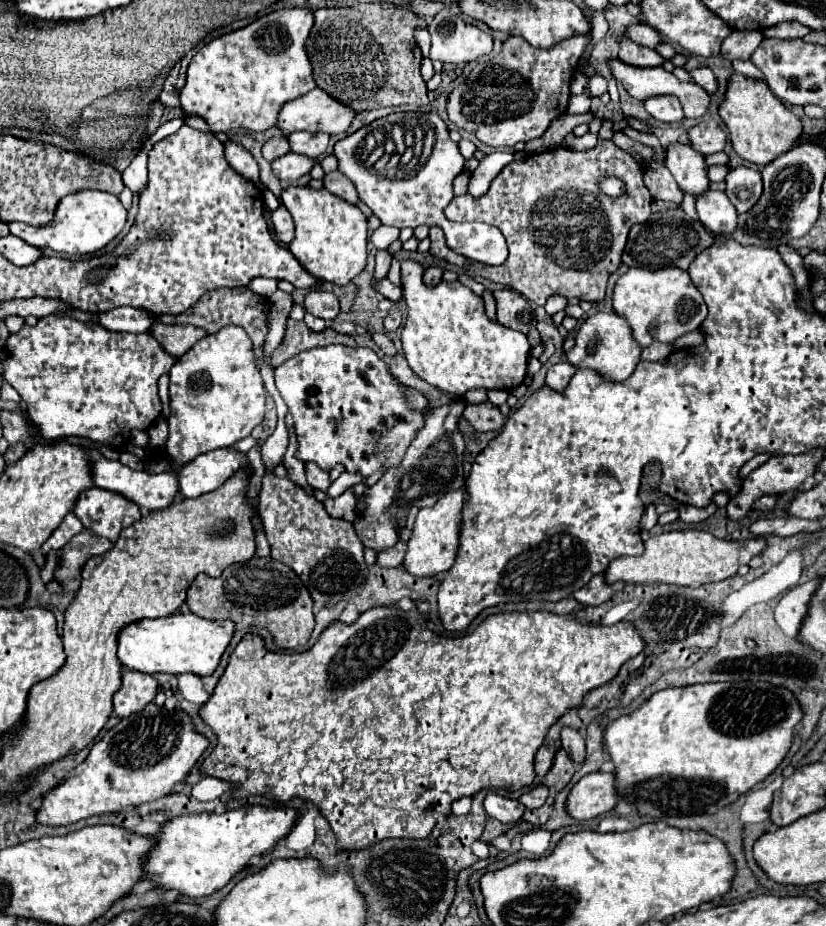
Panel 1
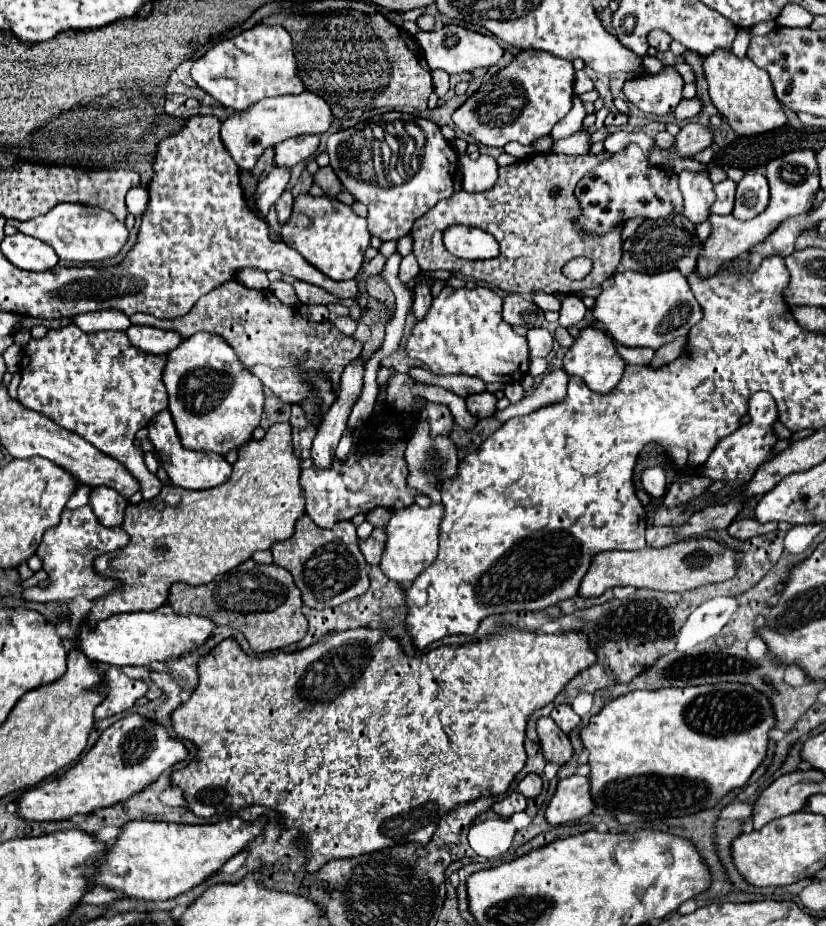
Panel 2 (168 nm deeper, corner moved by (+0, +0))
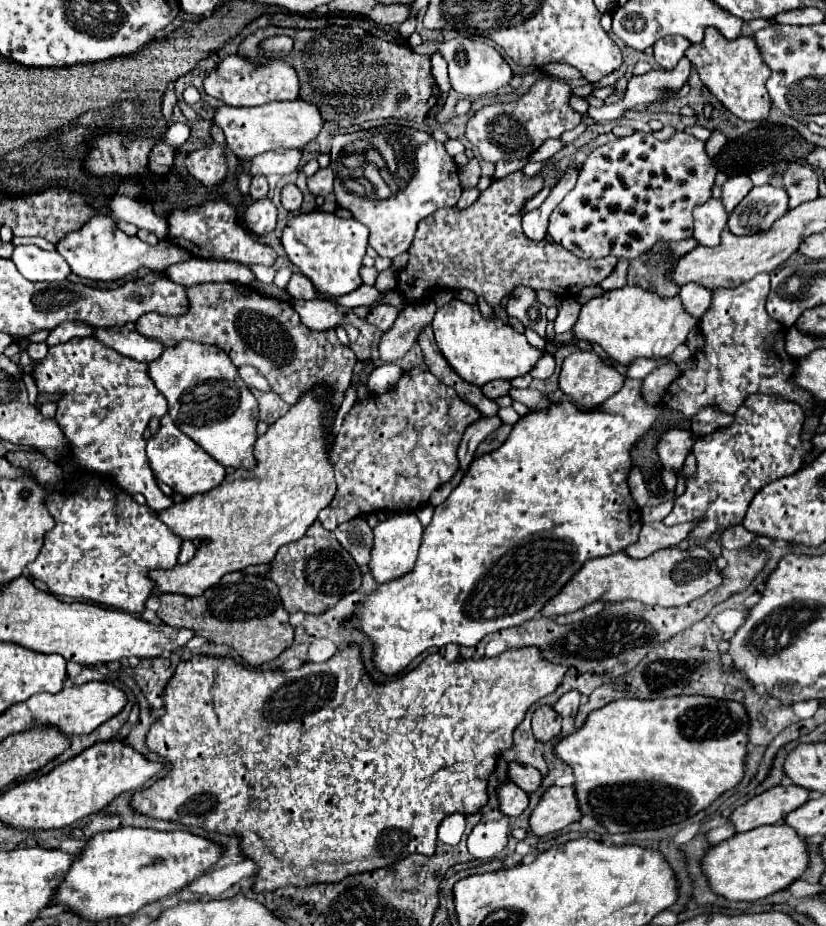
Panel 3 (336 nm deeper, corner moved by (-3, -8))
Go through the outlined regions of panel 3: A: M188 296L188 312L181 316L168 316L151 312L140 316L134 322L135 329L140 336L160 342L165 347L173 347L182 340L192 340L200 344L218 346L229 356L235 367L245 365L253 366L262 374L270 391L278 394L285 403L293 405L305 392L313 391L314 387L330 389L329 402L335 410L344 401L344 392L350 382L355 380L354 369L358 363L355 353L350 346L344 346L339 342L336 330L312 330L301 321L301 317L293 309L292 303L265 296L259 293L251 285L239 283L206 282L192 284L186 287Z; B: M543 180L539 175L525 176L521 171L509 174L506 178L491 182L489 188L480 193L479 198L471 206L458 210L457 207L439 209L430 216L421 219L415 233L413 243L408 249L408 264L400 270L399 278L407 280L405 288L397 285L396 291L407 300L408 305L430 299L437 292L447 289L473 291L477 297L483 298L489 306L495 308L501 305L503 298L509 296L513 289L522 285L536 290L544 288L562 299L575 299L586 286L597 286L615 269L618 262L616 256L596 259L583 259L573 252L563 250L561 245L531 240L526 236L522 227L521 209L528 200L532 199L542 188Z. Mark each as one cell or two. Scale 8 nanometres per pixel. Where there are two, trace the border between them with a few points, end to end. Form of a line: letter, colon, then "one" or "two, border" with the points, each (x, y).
A: one
B: one

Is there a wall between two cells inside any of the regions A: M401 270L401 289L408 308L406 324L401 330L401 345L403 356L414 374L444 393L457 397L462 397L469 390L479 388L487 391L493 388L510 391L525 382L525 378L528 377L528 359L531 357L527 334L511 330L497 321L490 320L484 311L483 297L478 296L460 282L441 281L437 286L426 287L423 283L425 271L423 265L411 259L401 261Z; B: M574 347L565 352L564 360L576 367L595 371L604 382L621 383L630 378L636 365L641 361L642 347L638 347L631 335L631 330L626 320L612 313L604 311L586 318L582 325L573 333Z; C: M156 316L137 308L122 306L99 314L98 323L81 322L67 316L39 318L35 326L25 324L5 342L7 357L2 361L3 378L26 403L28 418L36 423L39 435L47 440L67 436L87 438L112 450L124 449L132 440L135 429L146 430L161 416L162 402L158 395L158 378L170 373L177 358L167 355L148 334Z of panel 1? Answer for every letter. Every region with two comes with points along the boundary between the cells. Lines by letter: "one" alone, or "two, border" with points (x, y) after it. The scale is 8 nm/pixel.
A: one
B: one
C: two, border (98, 323), (114, 331), (147, 333)

